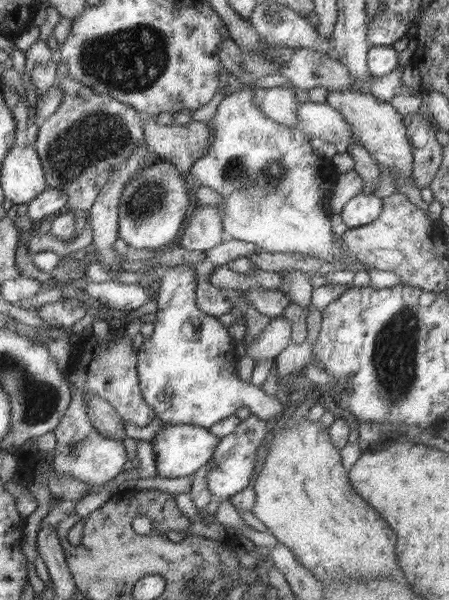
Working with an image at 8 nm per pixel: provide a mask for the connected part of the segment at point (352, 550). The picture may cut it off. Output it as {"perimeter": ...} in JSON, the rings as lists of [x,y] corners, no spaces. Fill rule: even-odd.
{"perimeter":[[[291,408],[288,411],[285,419],[279,423],[274,434],[275,437],[270,441],[268,447],[268,455],[266,457],[266,462],[262,465],[262,470],[254,483],[256,501],[253,505],[253,514],[266,525],[268,532],[281,543],[288,547],[290,551],[297,557],[300,561],[300,565],[304,566],[305,569],[310,570],[316,578],[320,579],[320,582],[324,584],[330,584],[332,580],[340,579],[342,577],[350,578],[354,575],[360,575],[360,577],[366,577],[366,575],[374,575],[374,577],[392,577],[394,573],[400,571],[398,563],[396,563],[396,533],[388,527],[388,523],[358,495],[358,492],[352,487],[351,481],[349,480],[349,470],[347,470],[341,462],[341,451],[330,442],[329,428],[322,426],[319,420],[306,420],[302,418],[296,426],[288,426],[288,417],[292,414]]]}

